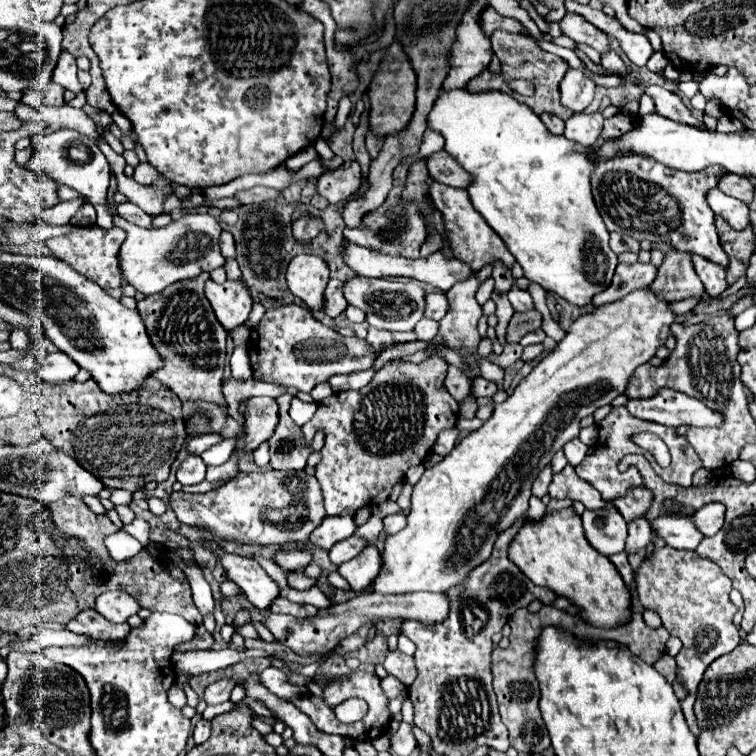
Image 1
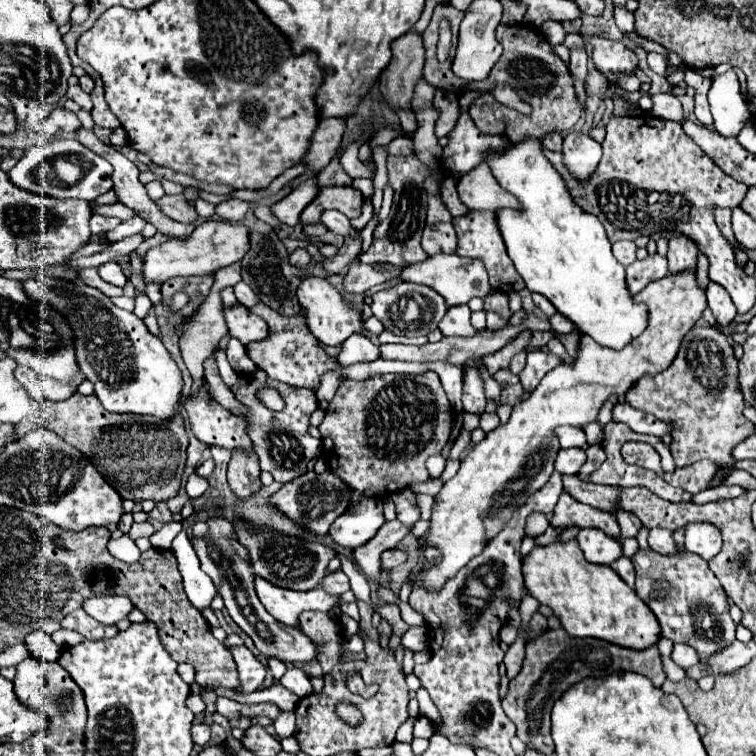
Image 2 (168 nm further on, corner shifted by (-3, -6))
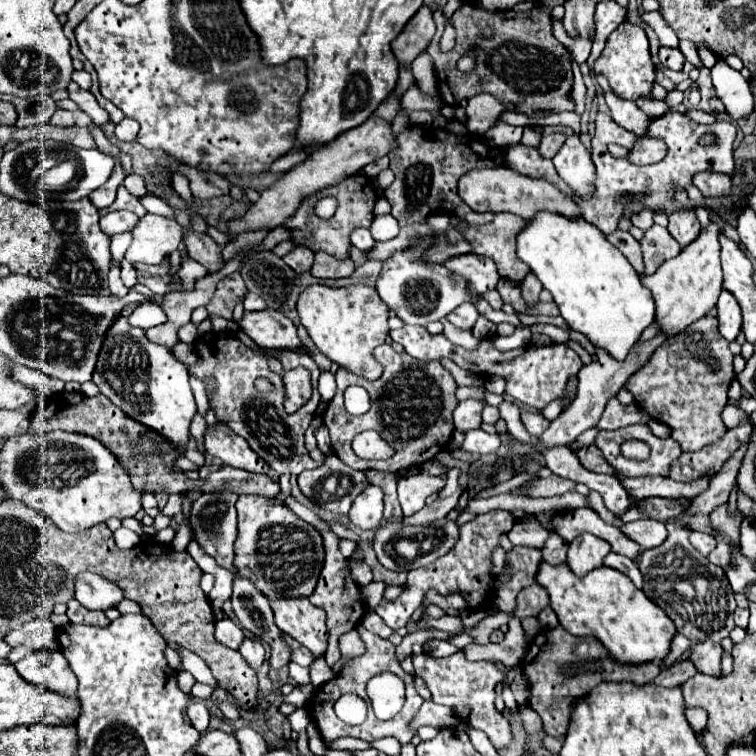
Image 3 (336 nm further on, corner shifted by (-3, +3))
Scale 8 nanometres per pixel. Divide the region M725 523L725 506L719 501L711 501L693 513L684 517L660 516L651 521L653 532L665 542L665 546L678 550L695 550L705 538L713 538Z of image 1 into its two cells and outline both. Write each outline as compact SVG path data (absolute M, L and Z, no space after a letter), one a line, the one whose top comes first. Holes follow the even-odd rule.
M711 501L707 505L700 507L691 515L693 524L705 535L705 538L713 538L725 523L725 506L719 501Z
M660 516L651 521L653 532L665 542L665 546L678 550L695 550L699 543L705 539L693 524L693 517Z

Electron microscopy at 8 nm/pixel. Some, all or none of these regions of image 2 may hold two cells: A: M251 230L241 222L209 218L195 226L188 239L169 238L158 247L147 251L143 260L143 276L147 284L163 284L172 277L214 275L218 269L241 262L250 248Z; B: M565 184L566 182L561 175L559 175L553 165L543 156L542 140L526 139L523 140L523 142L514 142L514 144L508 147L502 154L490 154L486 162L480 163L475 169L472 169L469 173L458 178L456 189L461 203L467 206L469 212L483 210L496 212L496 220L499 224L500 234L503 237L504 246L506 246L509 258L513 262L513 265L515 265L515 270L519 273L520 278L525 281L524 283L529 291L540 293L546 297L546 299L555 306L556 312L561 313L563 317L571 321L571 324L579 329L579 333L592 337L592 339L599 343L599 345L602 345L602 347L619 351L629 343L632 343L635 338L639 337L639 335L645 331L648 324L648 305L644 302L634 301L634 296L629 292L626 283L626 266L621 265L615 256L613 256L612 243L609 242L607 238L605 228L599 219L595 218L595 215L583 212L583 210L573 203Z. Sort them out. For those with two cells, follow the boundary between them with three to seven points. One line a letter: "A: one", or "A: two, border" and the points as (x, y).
A: one
B: two, border (486, 161), (498, 183), (514, 196), (521, 207), (520, 209), (503, 207), (495, 211)

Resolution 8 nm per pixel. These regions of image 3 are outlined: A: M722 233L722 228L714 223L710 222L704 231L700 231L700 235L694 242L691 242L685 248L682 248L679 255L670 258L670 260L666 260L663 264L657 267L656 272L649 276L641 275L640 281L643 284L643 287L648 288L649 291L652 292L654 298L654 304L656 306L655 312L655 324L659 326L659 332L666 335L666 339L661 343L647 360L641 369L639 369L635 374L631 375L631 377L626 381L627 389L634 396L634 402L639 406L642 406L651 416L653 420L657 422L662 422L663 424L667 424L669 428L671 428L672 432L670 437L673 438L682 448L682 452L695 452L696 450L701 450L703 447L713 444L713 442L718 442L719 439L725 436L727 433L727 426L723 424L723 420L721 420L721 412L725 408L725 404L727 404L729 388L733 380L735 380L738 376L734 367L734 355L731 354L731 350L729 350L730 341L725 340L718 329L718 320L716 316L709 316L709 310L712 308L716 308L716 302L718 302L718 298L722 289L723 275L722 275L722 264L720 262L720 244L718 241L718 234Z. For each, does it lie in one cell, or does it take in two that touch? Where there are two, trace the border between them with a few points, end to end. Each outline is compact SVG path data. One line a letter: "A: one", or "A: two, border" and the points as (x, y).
A: two, border (707, 315), (705, 314), (693, 321), (675, 335), (666, 337)

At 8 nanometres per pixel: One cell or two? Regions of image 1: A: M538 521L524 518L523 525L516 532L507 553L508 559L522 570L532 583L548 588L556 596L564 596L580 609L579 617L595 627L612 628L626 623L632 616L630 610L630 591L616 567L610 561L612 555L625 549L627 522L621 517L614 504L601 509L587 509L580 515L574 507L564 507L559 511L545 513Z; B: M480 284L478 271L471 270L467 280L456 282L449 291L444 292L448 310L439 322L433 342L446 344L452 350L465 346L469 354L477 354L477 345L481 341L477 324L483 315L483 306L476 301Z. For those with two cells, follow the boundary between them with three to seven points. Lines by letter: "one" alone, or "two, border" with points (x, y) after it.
A: two, border (581, 516), (585, 538), (598, 552), (608, 557)
B: one

